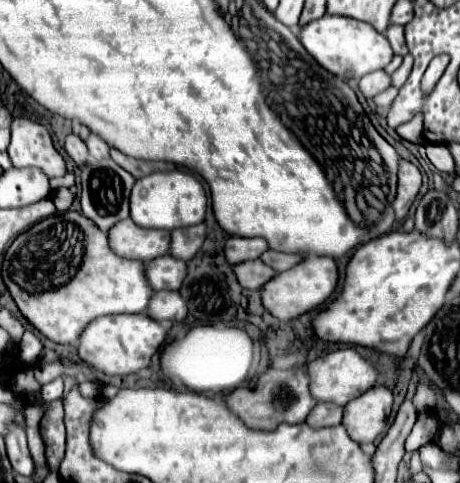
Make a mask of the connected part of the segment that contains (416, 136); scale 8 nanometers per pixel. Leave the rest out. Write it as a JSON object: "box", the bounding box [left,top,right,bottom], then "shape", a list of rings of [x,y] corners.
{"box":[397,115,423,143],"shape":[[[421,115],[399,125],[397,133],[411,143],[423,143],[423,119],[421,119]]]}

